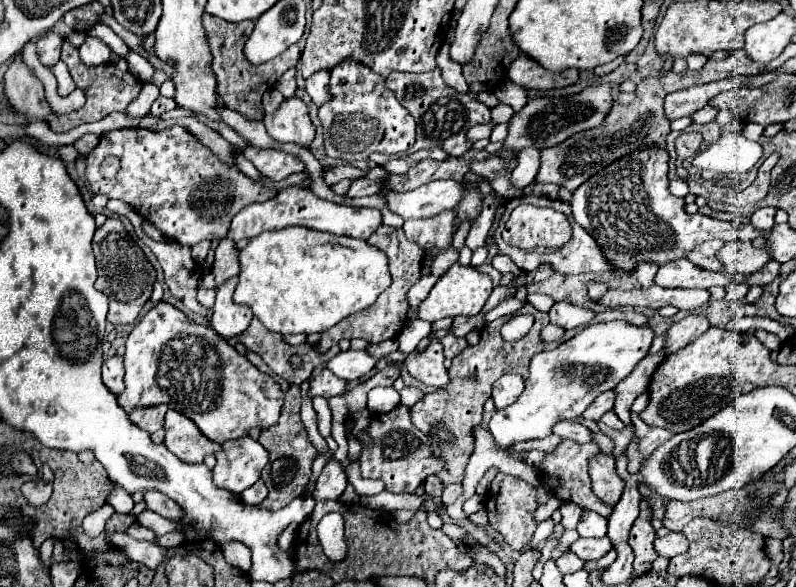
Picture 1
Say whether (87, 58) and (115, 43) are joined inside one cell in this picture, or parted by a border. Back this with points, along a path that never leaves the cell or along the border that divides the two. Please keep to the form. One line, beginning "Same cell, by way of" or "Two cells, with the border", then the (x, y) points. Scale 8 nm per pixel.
Two cells, with the border (87, 34), (102, 40), (106, 45), (108, 45), (108, 47), (110, 47), (110, 49), (112, 49), (112, 51), (114, 51), (114, 54)

